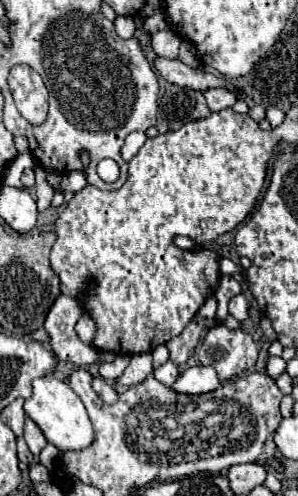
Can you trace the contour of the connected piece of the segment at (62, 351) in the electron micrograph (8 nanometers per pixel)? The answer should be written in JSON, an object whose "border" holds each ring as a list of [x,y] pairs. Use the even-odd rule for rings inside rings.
{"border":[[[59,294],[45,316],[45,330],[49,334],[51,350],[59,360],[71,362],[75,366],[91,366],[101,364],[97,350],[91,350],[87,344],[79,340],[73,332],[73,324],[83,314],[81,302],[73,300],[65,294]]]}

